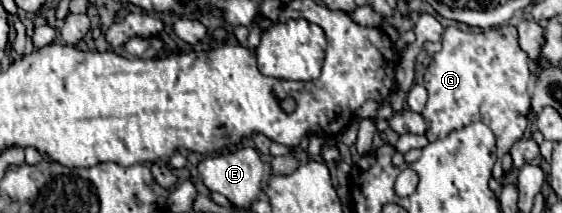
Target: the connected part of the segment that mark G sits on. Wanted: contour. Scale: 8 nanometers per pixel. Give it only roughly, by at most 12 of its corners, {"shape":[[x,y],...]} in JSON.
{"shape":[[449,26],[427,70],[429,142],[487,124],[501,158],[529,116],[515,26]]}

